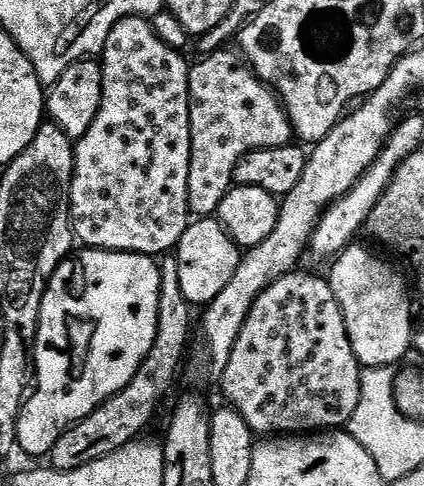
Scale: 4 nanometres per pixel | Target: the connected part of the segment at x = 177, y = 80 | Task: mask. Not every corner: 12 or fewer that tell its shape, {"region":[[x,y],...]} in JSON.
{"region":[[145,16],[102,47],[74,149],[87,249],[177,249],[190,69]]}

